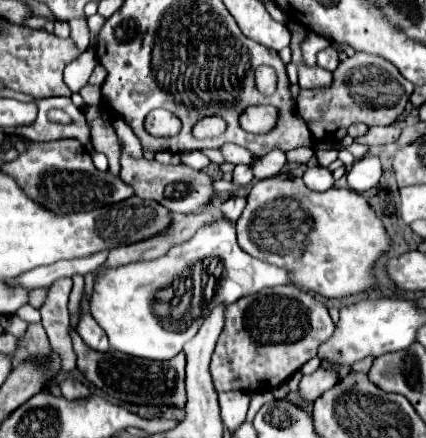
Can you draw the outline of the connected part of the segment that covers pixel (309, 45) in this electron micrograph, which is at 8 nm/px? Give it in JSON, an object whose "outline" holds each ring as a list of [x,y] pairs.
{"outline":[[[309,34],[307,38],[305,38],[305,42],[301,44],[301,50],[303,50],[303,64],[305,66],[317,66],[317,54],[323,50],[323,48],[327,48],[331,42],[329,40],[325,40],[323,36],[317,36],[317,34]]]}

